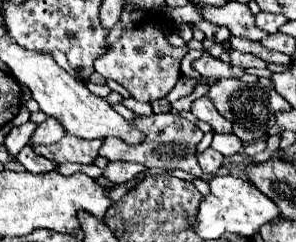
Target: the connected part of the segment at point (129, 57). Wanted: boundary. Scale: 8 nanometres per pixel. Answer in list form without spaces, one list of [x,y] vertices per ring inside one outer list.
[[[142,19],[132,29],[126,29],[122,37],[96,59],[96,71],[104,79],[112,79],[120,83],[134,99],[138,101],[156,101],[170,93],[170,89],[180,79],[180,61],[188,53],[188,47],[170,45],[170,27],[166,27],[164,19]]]

